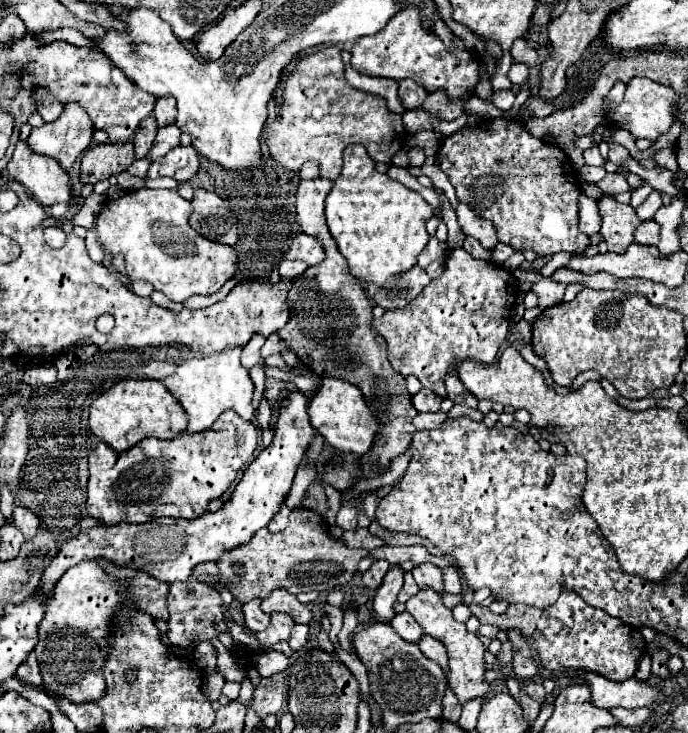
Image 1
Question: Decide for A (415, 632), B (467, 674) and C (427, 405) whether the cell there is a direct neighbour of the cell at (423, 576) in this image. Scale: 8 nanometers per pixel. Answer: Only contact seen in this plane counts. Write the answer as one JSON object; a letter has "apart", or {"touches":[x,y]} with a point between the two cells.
{"A":"apart","B":{"touches":[432,589]},"C":"apart"}

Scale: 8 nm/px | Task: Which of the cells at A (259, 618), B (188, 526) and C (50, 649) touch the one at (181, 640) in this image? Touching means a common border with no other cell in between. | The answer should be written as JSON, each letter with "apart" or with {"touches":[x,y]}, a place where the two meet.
{"A":"apart","B":{"touches":[180,580]},"C":{"touches":[167,603]}}

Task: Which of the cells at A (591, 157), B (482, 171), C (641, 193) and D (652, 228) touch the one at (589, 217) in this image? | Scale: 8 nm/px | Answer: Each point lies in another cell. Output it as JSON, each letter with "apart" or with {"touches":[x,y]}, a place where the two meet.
{"A":"apart","B":{"touches":[578,218]},"C":"apart","D":"apart"}

